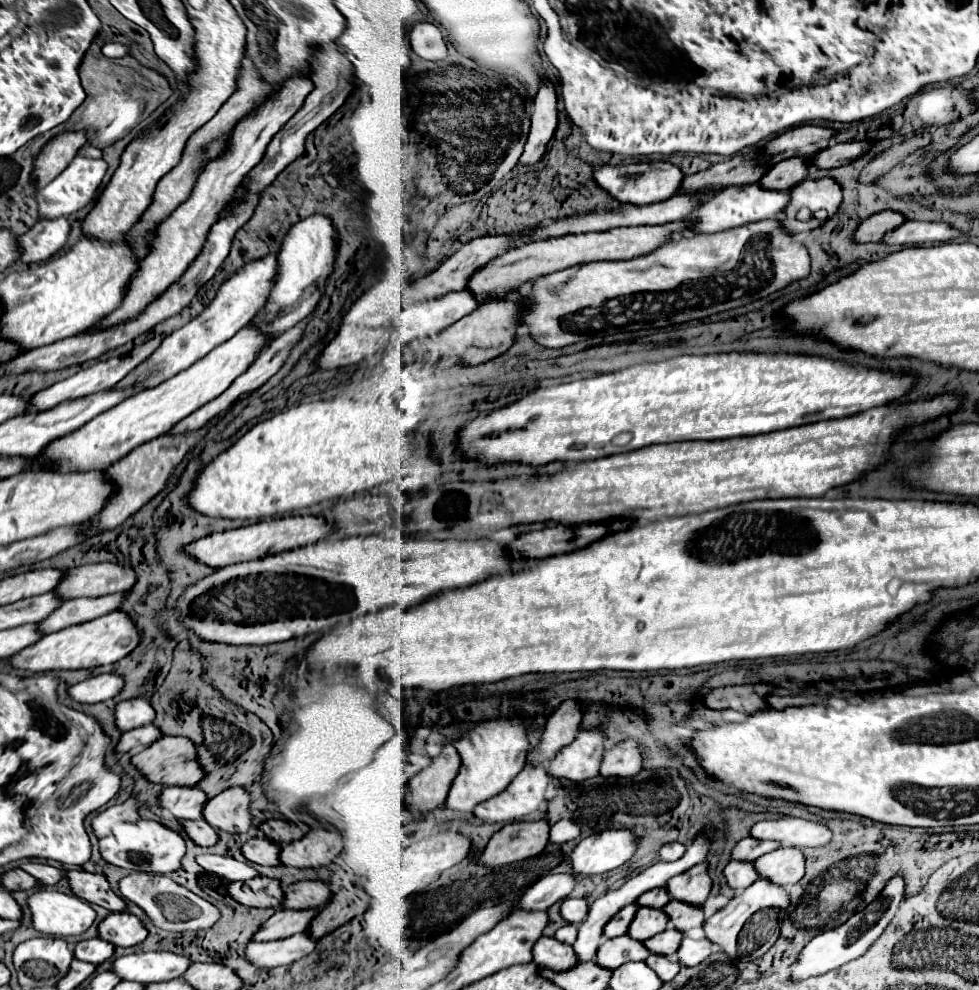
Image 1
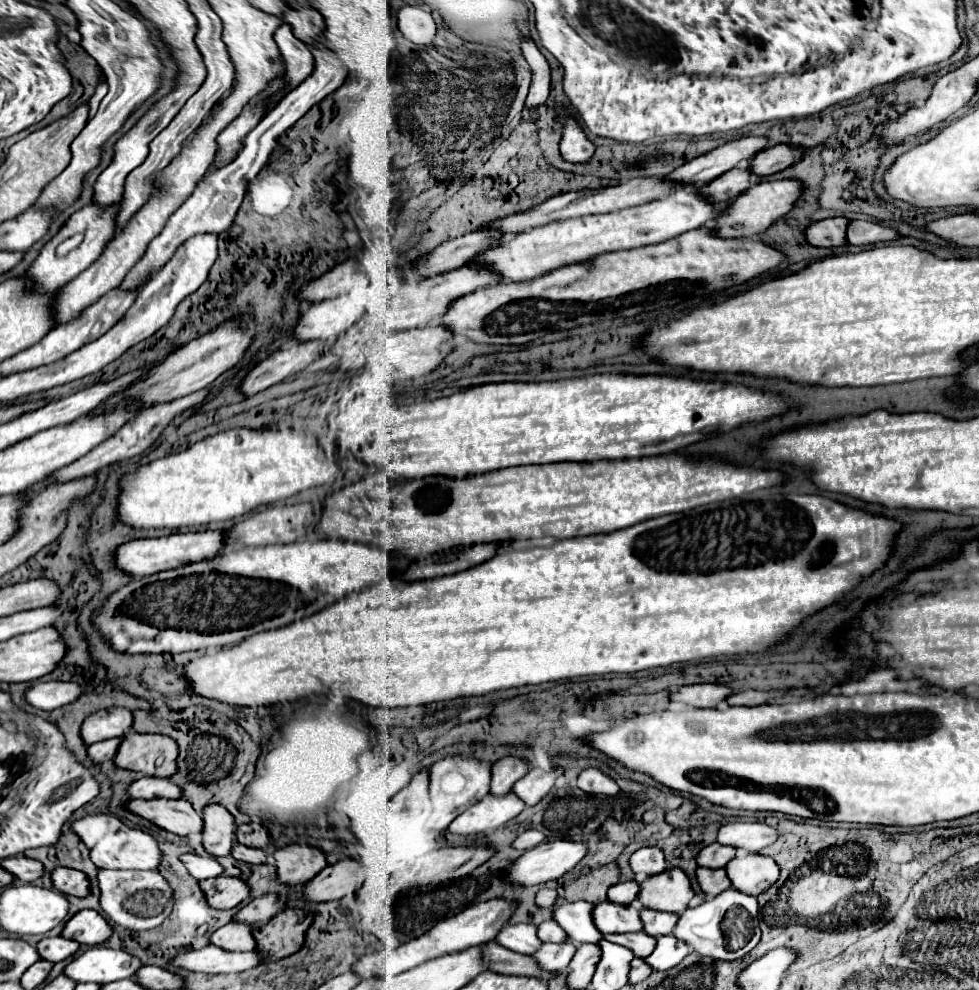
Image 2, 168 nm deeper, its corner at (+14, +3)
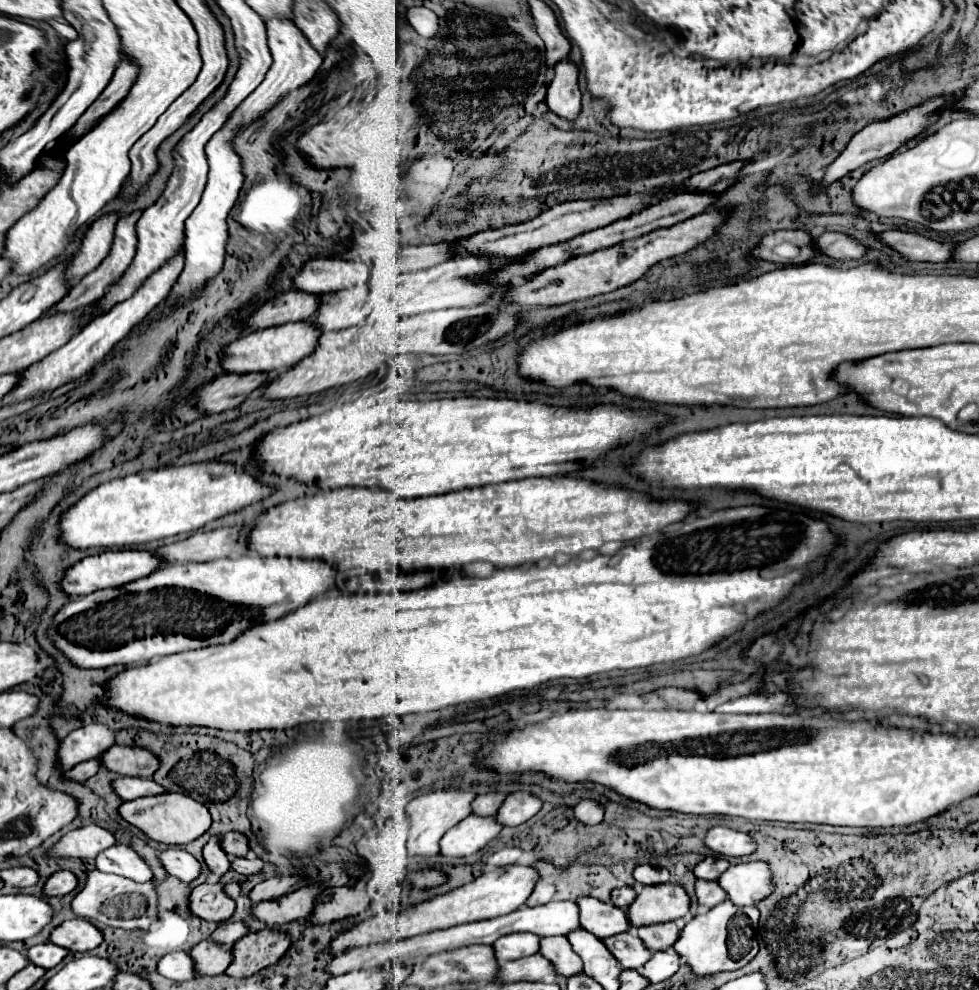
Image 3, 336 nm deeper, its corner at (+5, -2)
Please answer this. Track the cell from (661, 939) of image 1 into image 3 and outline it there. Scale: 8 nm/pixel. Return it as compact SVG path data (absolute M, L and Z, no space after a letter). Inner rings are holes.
M634 932L614 934L614 936L608 936L602 942L614 954L614 958L618 960L618 964L622 968L634 968L634 970L638 970L652 956L652 952L642 944L642 940L638 940L638 936L634 936Z

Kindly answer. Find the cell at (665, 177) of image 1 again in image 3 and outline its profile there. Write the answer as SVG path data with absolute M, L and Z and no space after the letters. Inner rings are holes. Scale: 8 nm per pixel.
M570 60L554 64L554 78L548 86L548 106L562 118L574 120L580 114L580 88L578 66Z

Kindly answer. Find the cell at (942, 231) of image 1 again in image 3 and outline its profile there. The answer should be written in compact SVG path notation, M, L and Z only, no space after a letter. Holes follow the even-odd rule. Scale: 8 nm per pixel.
M824 232L816 238L816 250L822 256L828 256L832 260L858 260L866 254L866 248L858 244L854 238L840 234L840 232Z

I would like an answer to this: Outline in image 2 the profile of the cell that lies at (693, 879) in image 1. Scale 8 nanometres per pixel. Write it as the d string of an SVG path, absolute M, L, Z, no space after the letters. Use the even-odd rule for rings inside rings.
M679 867L651 875L639 887L639 901L643 907L669 911L677 915L681 915L687 909L691 897L695 895L687 875Z

